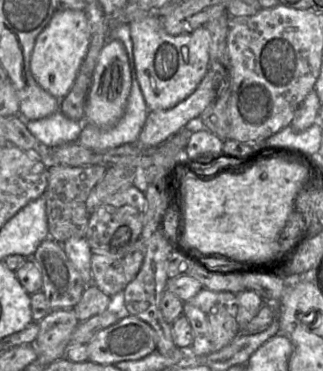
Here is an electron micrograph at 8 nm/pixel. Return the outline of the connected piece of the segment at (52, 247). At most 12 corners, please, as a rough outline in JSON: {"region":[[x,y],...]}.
{"region":[[48,238],[33,256],[51,311],[71,309],[89,284],[62,244]]}

